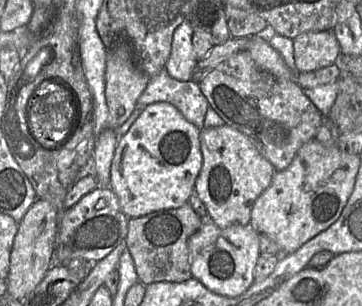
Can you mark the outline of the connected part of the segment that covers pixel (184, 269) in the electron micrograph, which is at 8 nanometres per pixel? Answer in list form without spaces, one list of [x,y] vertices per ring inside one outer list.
[[[188,202],[179,208],[129,218],[126,243],[132,255],[139,282],[144,285],[162,281],[180,283],[192,278],[188,240],[201,225],[201,217]]]

